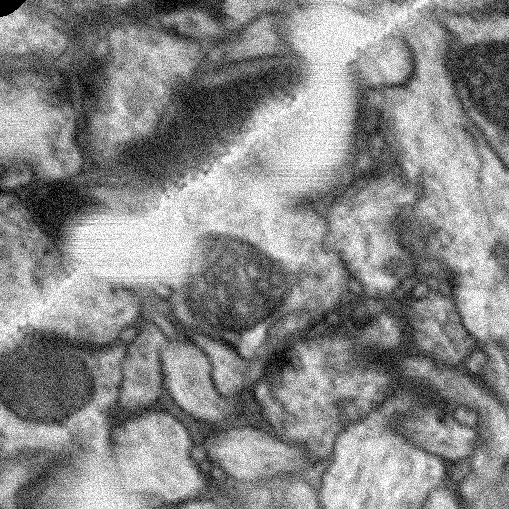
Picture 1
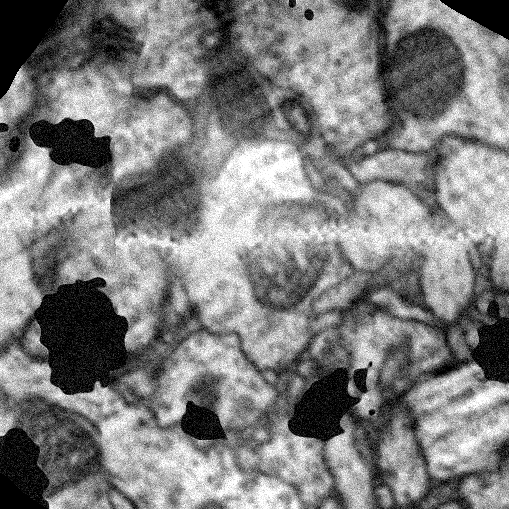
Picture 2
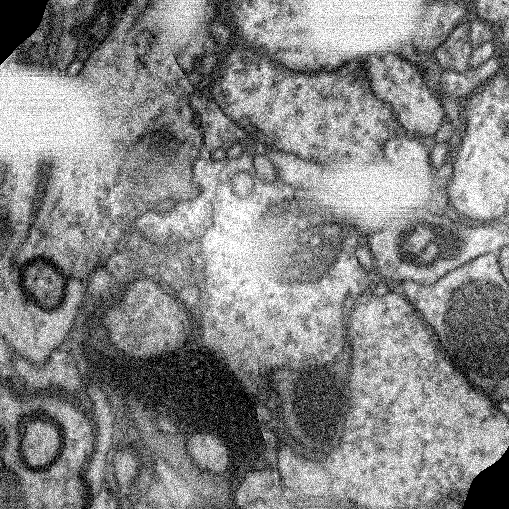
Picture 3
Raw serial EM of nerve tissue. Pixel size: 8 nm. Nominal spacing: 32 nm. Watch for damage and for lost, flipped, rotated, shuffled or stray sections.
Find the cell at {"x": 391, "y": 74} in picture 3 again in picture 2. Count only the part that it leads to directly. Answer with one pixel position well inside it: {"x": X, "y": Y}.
{"x": 447, "y": 284}

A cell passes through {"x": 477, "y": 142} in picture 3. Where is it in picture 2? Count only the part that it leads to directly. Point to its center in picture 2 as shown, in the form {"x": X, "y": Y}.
{"x": 471, "y": 182}

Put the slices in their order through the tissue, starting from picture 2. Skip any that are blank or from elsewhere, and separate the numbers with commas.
2, 1, 3

